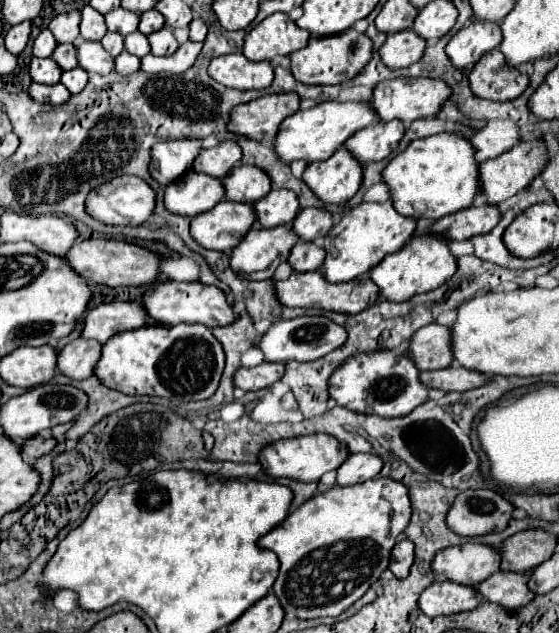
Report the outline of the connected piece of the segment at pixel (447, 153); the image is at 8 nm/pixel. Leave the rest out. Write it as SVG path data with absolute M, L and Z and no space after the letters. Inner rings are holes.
M440 133L426 139L412 141L406 151L398 153L382 171L384 181L390 185L392 203L400 215L414 217L414 219L440 219L442 215L450 215L454 211L462 211L474 203L474 199L480 195L478 189L482 189L480 183L480 163L476 161L476 149L470 143L470 139L462 137L460 133Z

